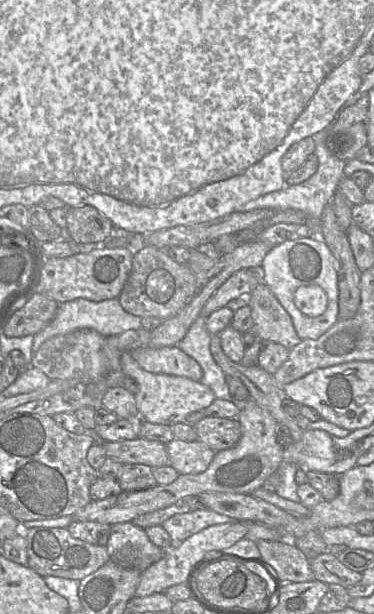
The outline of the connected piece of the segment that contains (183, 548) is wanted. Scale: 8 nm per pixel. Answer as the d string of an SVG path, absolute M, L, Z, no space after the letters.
M233 520L231 522L210 526L190 536L185 541L183 541L178 547L171 546L170 548L161 548L164 550L163 557L159 561L153 563L147 569L141 572L141 578L137 586L135 596L146 597L153 593L163 593L173 585L185 584L192 569L201 559L203 559L206 555L210 554L216 554L216 555L227 554L227 552L222 550L225 550L233 546L235 543L243 539L246 536L248 530L250 529L251 524L253 523Z

